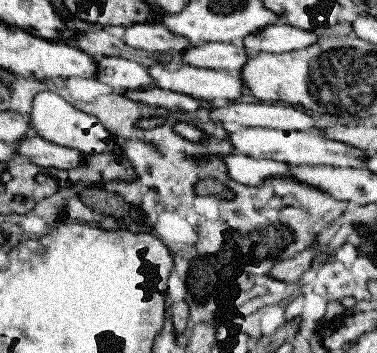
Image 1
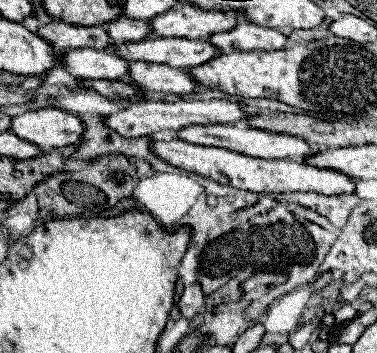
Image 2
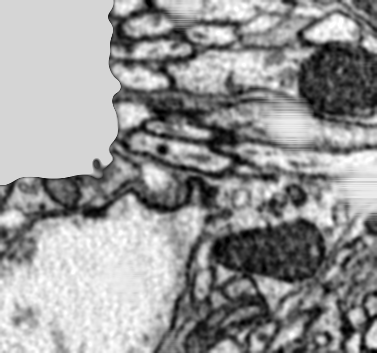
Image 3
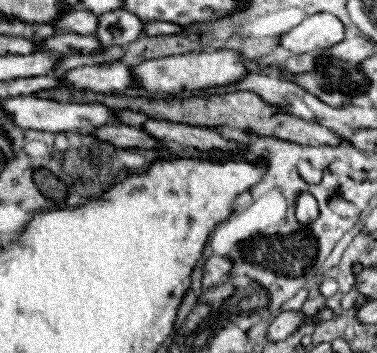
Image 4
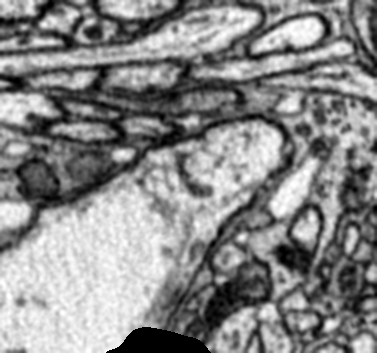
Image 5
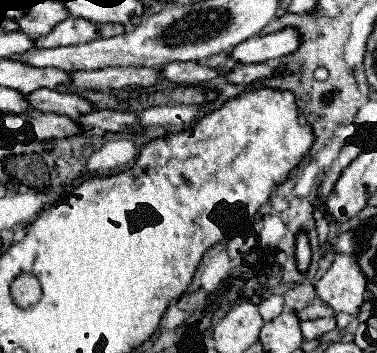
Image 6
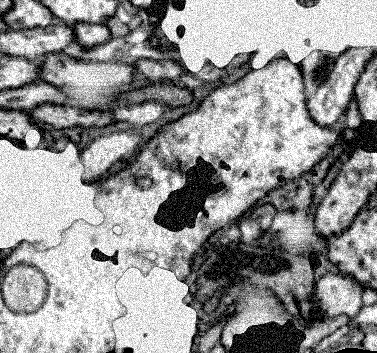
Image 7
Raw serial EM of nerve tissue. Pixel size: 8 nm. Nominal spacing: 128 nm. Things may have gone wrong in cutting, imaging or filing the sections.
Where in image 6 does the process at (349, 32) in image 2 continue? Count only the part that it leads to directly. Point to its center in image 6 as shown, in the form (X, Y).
(258, 50)

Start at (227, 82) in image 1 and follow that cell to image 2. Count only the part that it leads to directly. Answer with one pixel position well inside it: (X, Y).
(161, 78)

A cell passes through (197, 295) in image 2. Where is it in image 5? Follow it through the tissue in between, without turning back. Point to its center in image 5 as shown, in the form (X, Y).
(230, 257)

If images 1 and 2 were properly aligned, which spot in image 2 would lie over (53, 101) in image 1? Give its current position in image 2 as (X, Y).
(53, 101)

